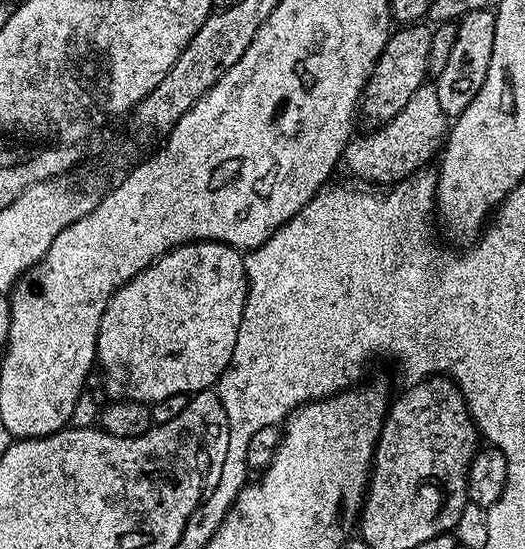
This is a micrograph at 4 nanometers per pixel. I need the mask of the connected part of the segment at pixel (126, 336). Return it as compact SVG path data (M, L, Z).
M188 241L176 245L169 252L162 254L157 260L151 261L146 268L139 270L126 285L122 285L110 296L104 315L100 319L98 332L98 359L106 367L106 373L123 389L125 396L131 401L153 403L160 399L168 399L168 395L184 393L198 395L203 392L202 384L206 381L206 356L210 353L210 341L218 337L218 329L223 329L226 335L233 334L236 328L236 311L241 310L246 299L246 278L244 276L244 257L237 248L224 245L220 241Z

